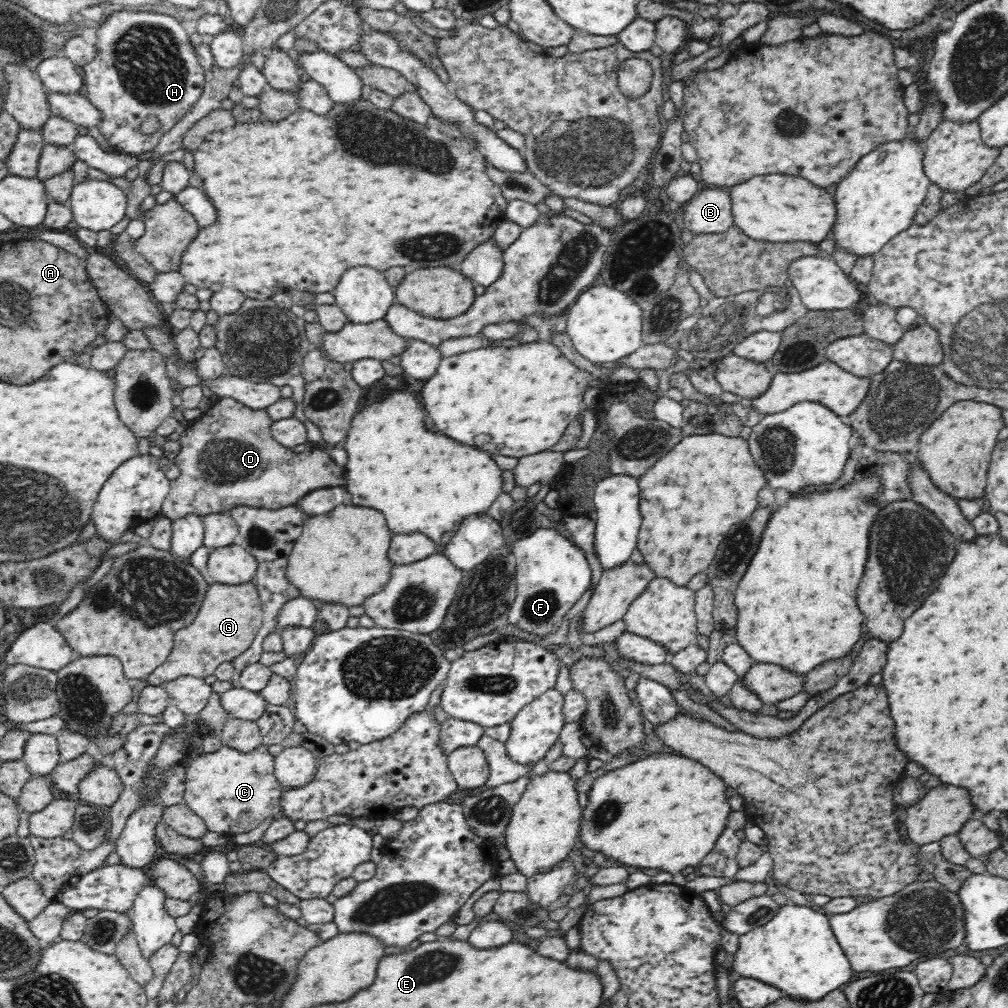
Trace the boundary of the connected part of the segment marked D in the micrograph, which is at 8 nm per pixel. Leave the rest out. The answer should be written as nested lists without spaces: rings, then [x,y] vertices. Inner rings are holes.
[[[230,397],[210,404],[210,408],[193,420],[179,436],[178,442],[182,448],[174,462],[180,476],[171,480],[168,497],[163,500],[162,514],[174,522],[192,514],[203,518],[215,513],[227,513],[238,506],[280,510],[297,505],[305,495],[324,486],[345,486],[344,469],[331,460],[328,447],[310,447],[304,454],[296,454],[292,449],[282,447],[272,436],[272,423],[266,409],[254,410]]]

